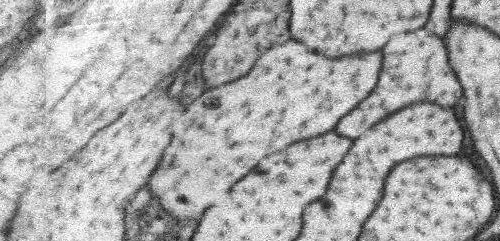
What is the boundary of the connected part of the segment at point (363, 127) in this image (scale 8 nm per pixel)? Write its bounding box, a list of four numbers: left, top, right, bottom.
[337,29,465,139]

